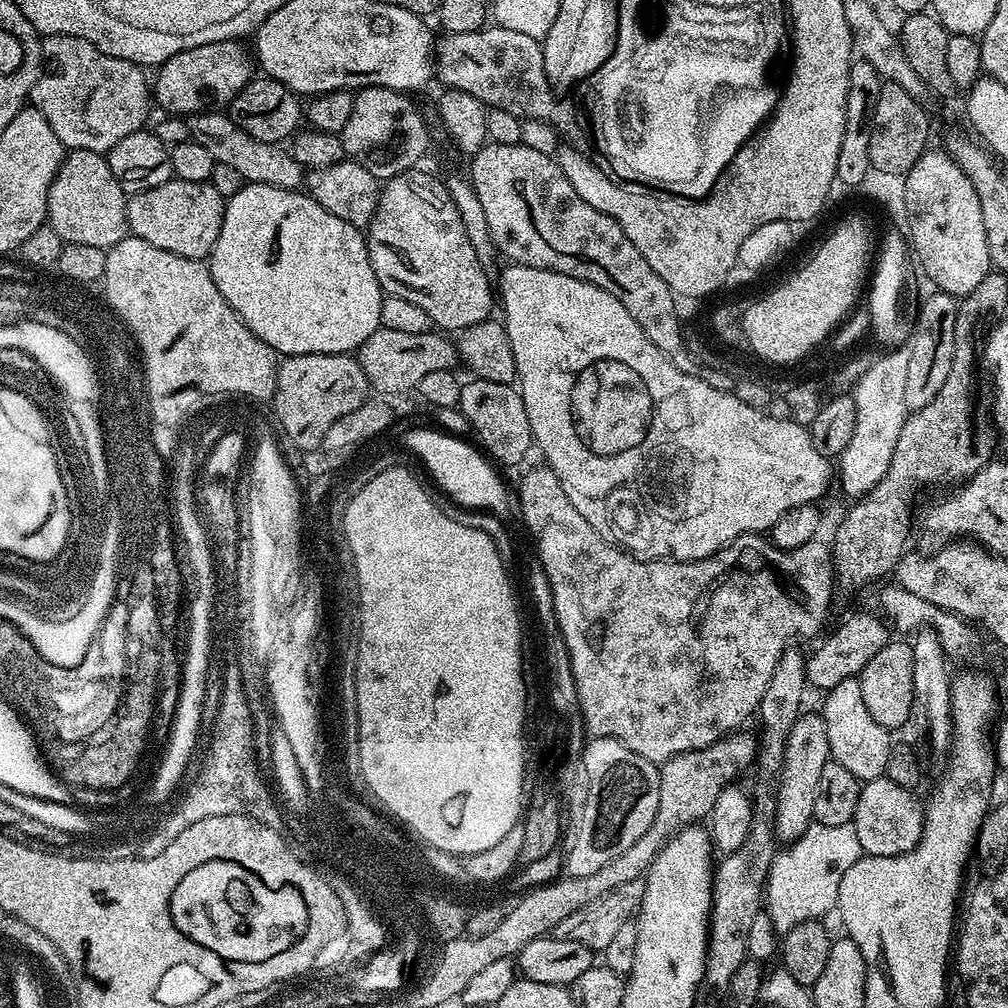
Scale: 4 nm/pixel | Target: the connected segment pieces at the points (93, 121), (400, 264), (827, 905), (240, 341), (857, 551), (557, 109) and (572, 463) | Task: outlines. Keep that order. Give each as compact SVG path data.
M46 36L42 40L42 56L46 61L46 71L38 78L38 82L32 87L30 97L31 107L36 108L42 118L46 118L46 122L50 122L50 130L54 130L54 134L58 134L58 142L64 144L68 150L90 150L91 152L99 152L101 154L108 153L114 146L118 146L118 142L122 142L122 138L126 138L126 134L134 134L141 131L145 127L144 124L148 120L148 100L150 104L150 80L144 77L145 69L138 64L132 64L130 61L123 61L122 58L110 57L101 50L96 49L87 40L76 37L66 36Z
M409 170L393 176L381 187L377 210L366 227L370 266L374 266L374 274L387 295L414 302L430 314L437 329L456 334L493 315L494 284L482 270L482 262L478 262L478 254L474 246L470 246L470 238L466 238L462 218L458 218L458 206L454 206L443 179L435 180L430 173L420 171Z
M813 822L798 839L791 841L785 848L788 848L785 852L784 849L777 851L776 859L768 872L766 885L766 912L780 934L794 930L794 926L807 920L824 918L831 908L833 911L838 904L838 890L842 886L842 878L846 878L846 870L850 870L850 866L854 866L854 862L858 862L860 857L865 855L852 823L822 826Z
M131 234L113 248L107 249L103 281L110 288L113 303L127 317L142 342L140 355L144 358L144 382L148 399L158 406L170 406L186 386L198 386L208 393L219 389L256 393L256 396L276 395L277 353L262 338L258 338L242 322L242 318L228 305L212 277L212 269L204 260L182 258L150 246L142 238Z
M954 370L946 378L946 382L942 386L942 390L934 398L934 402L930 402L930 406L922 406L921 408L915 409L909 415L908 421L902 426L902 434L898 436L898 446L894 448L894 458L890 464L890 470L886 472L886 478L882 480L872 492L869 492L867 496L859 499L852 509L849 510L845 516L844 521L841 522L840 526L836 530L836 537L830 540L830 547L832 550L832 557L834 559L834 580L837 585L840 584L848 592L856 592L859 588L864 588L867 584L872 584L875 580L880 580L883 576L891 577L895 568L898 566L900 560L905 559L906 553L904 553L904 547L908 544L908 535L914 532L914 524L912 528L912 503L916 500L916 492L920 492L923 488L928 488L931 484L952 484L948 486L958 486L963 481L968 480L974 474L978 474L978 470L982 470L988 463L993 459L994 453L992 451L998 448L998 440L994 435L994 428L991 423L988 424L984 420L980 420L976 424L976 408L970 404L968 400L968 380L960 373L960 370Z
M485 26L477 32L450 32L441 37L438 40L438 80L444 86L474 95L487 109L507 110L521 122L544 120L562 134L569 145L581 143L579 126L560 105L552 89L555 88L553 81L546 74L541 41L499 26Z
M505 263L498 272L498 300L504 303L504 316L502 323L509 335L510 346L513 347L514 362L516 363L516 374L518 377L518 391L524 400L526 406L526 418L528 419L528 431L531 439L538 447L544 451L547 467L550 467L558 474L558 478L562 484L562 490L566 492L566 496L570 498L570 502L574 502L574 510L578 510L578 514L582 514L582 518L586 518L590 522L590 526L594 526L594 530L602 537L603 540L616 547L624 549L625 552L632 553L637 558L647 558L649 560L705 560L711 556L715 556L718 550L722 550L728 544L733 544L739 536L751 536L753 534L767 533L778 522L778 518L782 518L782 514L786 514L788 510L794 510L794 506L802 506L803 504L816 504L828 492L828 483L833 483L834 468L830 465L829 457L824 456L814 446L811 431L805 425L797 423L795 419L779 421L768 416L767 411L755 408L754 406L746 406L746 402L742 402L732 392L723 392L714 386L710 386L704 380L703 375L691 376L691 371L679 368L676 363L668 359L668 356L662 350L658 350L658 346L654 346L654 342L650 342L650 338L646 338L646 334L642 330L642 326L638 326L638 322L634 322L634 318L630 318L630 310L626 310L626 306L622 306L622 302L618 302L618 298L614 298L614 294L610 294L606 290L602 290L598 286L594 286L585 280L578 278L570 278L566 274L558 274L551 272L548 268L535 268L534 266L526 266L525 264Z

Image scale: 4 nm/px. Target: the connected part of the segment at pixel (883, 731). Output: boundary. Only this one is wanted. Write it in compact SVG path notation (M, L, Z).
M859 679L838 682L838 686L827 689L825 696L828 697L824 700L822 715L826 722L827 737L830 738L832 759L846 766L846 770L850 770L850 774L862 782L885 775L894 747L893 733L876 722L866 708Z

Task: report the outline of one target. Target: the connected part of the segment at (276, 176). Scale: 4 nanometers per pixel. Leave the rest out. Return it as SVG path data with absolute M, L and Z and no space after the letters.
M220 110L198 112L187 117L188 131L206 146L206 151L216 159L216 163L238 170L249 184L265 184L279 188L299 189L305 183L305 169L297 162L295 155L280 144L267 144L250 134L246 134L233 122L231 116Z

